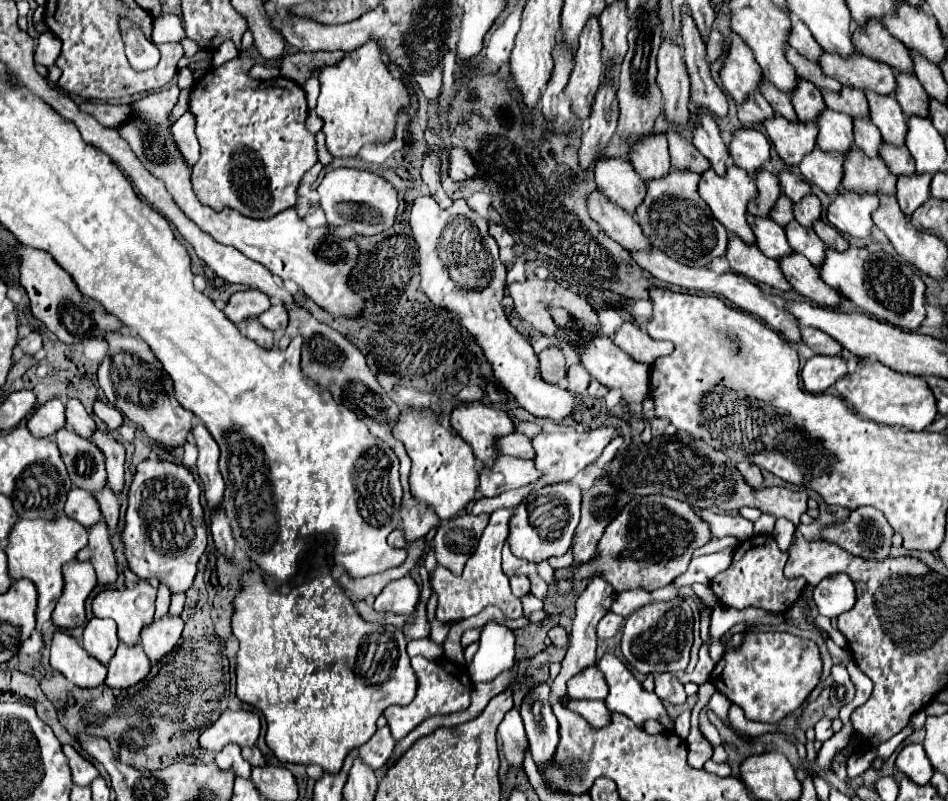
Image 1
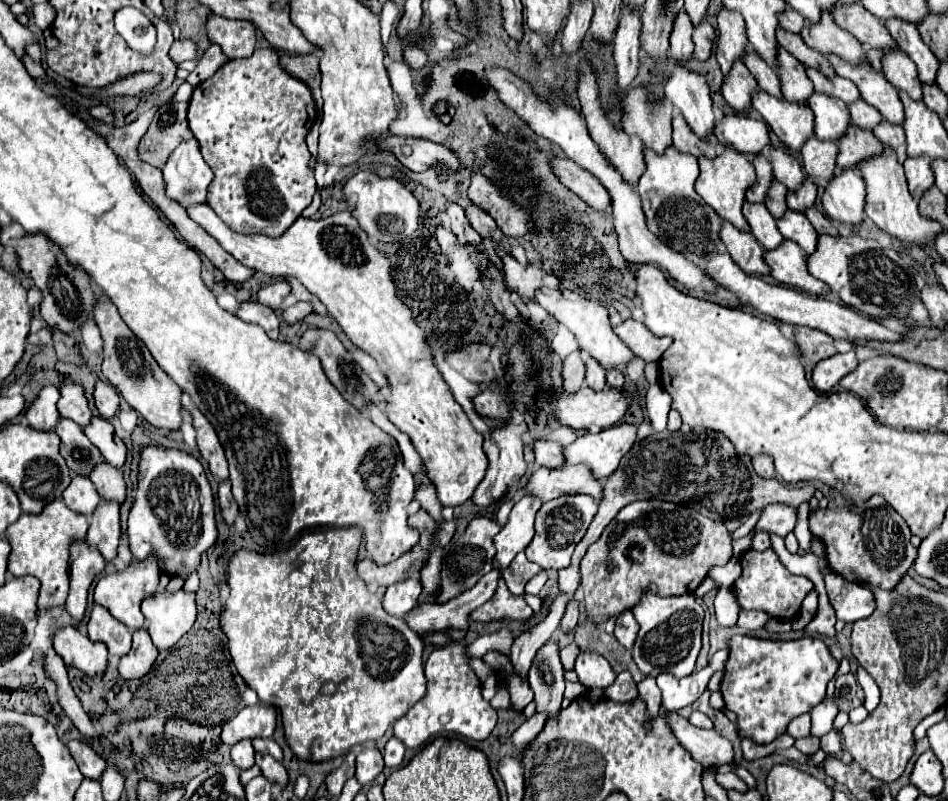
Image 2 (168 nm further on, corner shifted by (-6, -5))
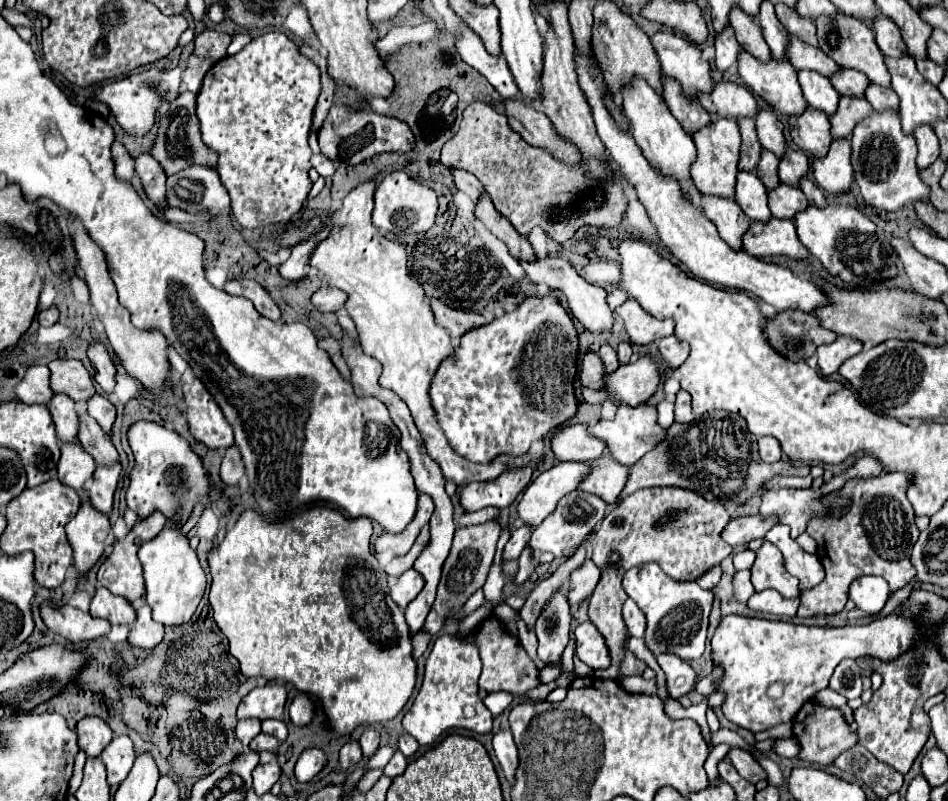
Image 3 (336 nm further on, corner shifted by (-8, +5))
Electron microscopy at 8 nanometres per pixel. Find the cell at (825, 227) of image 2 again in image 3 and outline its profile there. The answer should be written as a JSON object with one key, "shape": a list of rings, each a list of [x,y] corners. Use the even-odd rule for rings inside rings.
{"shape":[[[808,177],[800,179],[800,189],[804,191],[804,195],[806,195],[806,199],[808,199],[810,205],[816,205],[816,207],[824,207],[826,205],[822,189],[814,181],[810,181]]]}

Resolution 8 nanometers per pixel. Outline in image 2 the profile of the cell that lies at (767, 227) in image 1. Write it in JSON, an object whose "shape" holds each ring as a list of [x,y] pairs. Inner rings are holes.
{"shape":[[[744,203],[742,211],[744,211],[746,221],[750,223],[752,235],[758,239],[758,243],[766,251],[772,251],[778,245],[782,245],[784,237],[782,237],[782,233],[776,227],[776,219],[770,215],[770,211],[762,203],[756,203],[756,205]]]}

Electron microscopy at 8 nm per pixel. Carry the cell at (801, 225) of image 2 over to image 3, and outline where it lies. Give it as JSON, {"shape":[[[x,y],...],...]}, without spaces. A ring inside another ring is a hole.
{"shape":[[[780,183],[778,187],[768,191],[768,207],[778,219],[792,219],[798,211],[804,211],[808,207],[808,201],[800,187]]]}

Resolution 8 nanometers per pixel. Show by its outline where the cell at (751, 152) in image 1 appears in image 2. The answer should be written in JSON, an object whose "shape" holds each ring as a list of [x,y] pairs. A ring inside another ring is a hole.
{"shape":[[[728,115],[716,123],[714,135],[726,147],[734,147],[734,151],[742,155],[758,155],[766,147],[770,147],[768,127],[764,121],[750,119],[746,115]]]}

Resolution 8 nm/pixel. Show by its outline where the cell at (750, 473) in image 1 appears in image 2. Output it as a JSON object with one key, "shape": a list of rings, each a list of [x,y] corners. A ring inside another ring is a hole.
{"shape":[[[756,455],[752,459],[752,465],[754,465],[754,471],[764,477],[764,479],[772,479],[774,477],[774,465],[772,465],[772,459],[768,455]]]}

